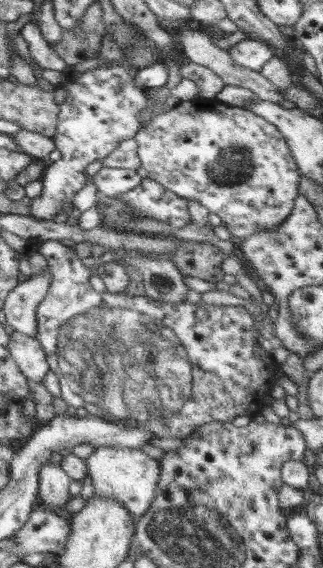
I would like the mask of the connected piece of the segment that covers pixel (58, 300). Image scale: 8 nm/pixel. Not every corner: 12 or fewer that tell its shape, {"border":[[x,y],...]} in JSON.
{"border":[[60,241],[38,245],[52,274],[36,310],[36,338],[49,369],[58,328],[108,292],[96,292],[90,269]]}

